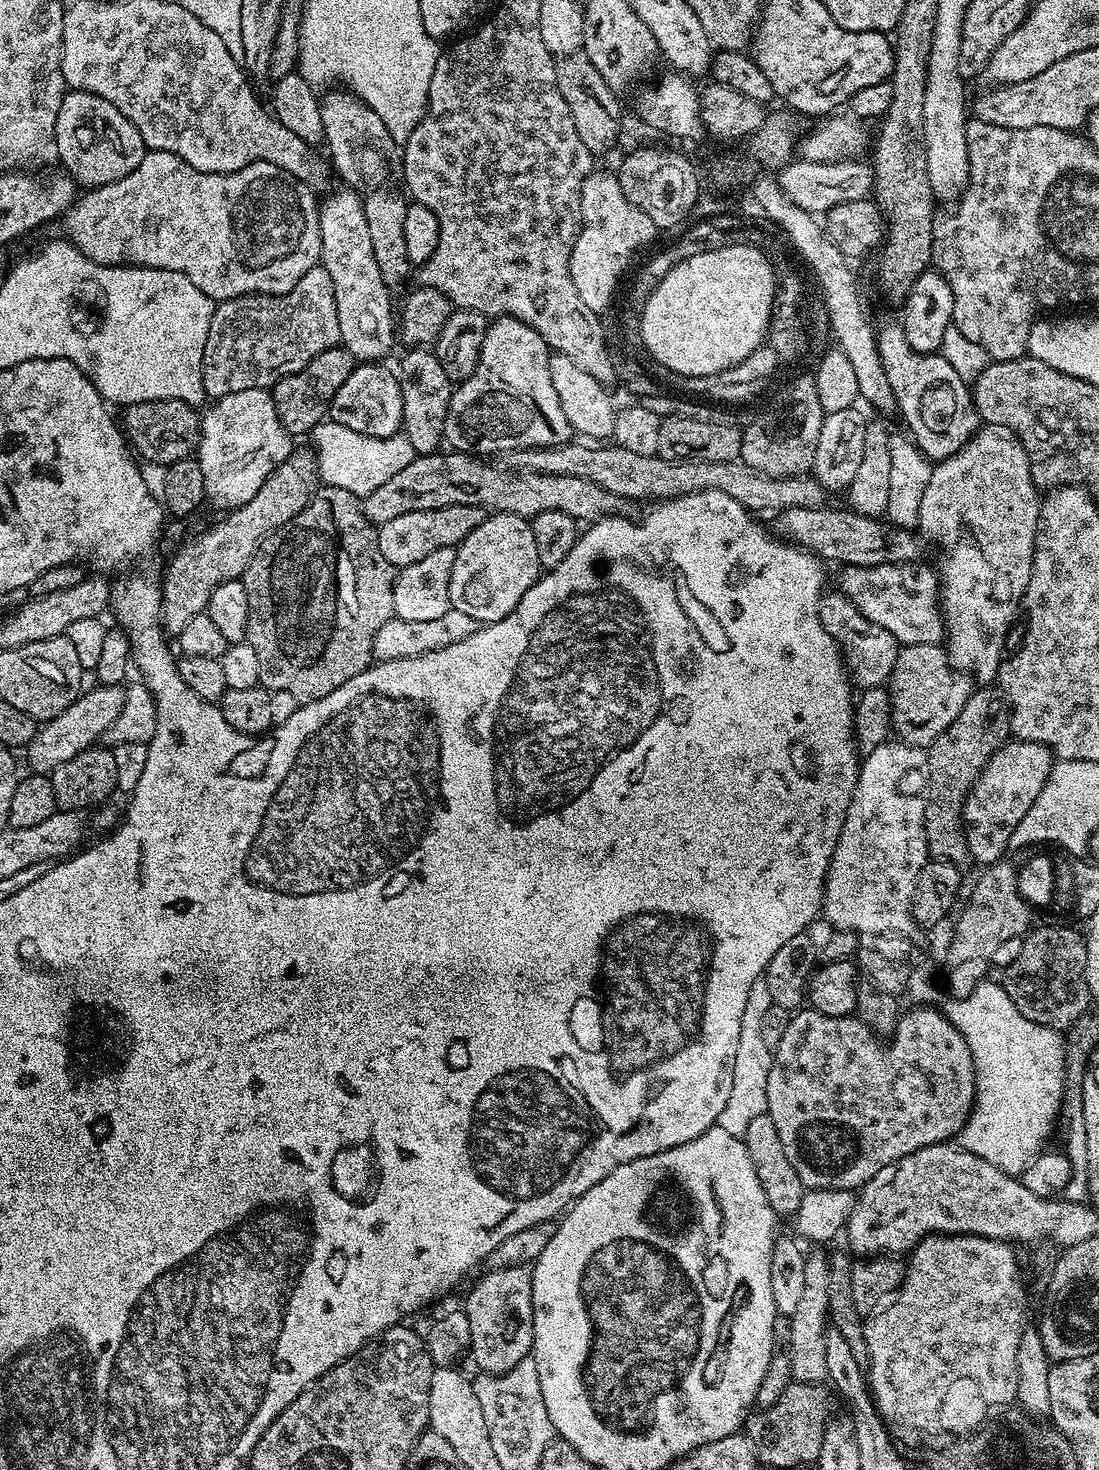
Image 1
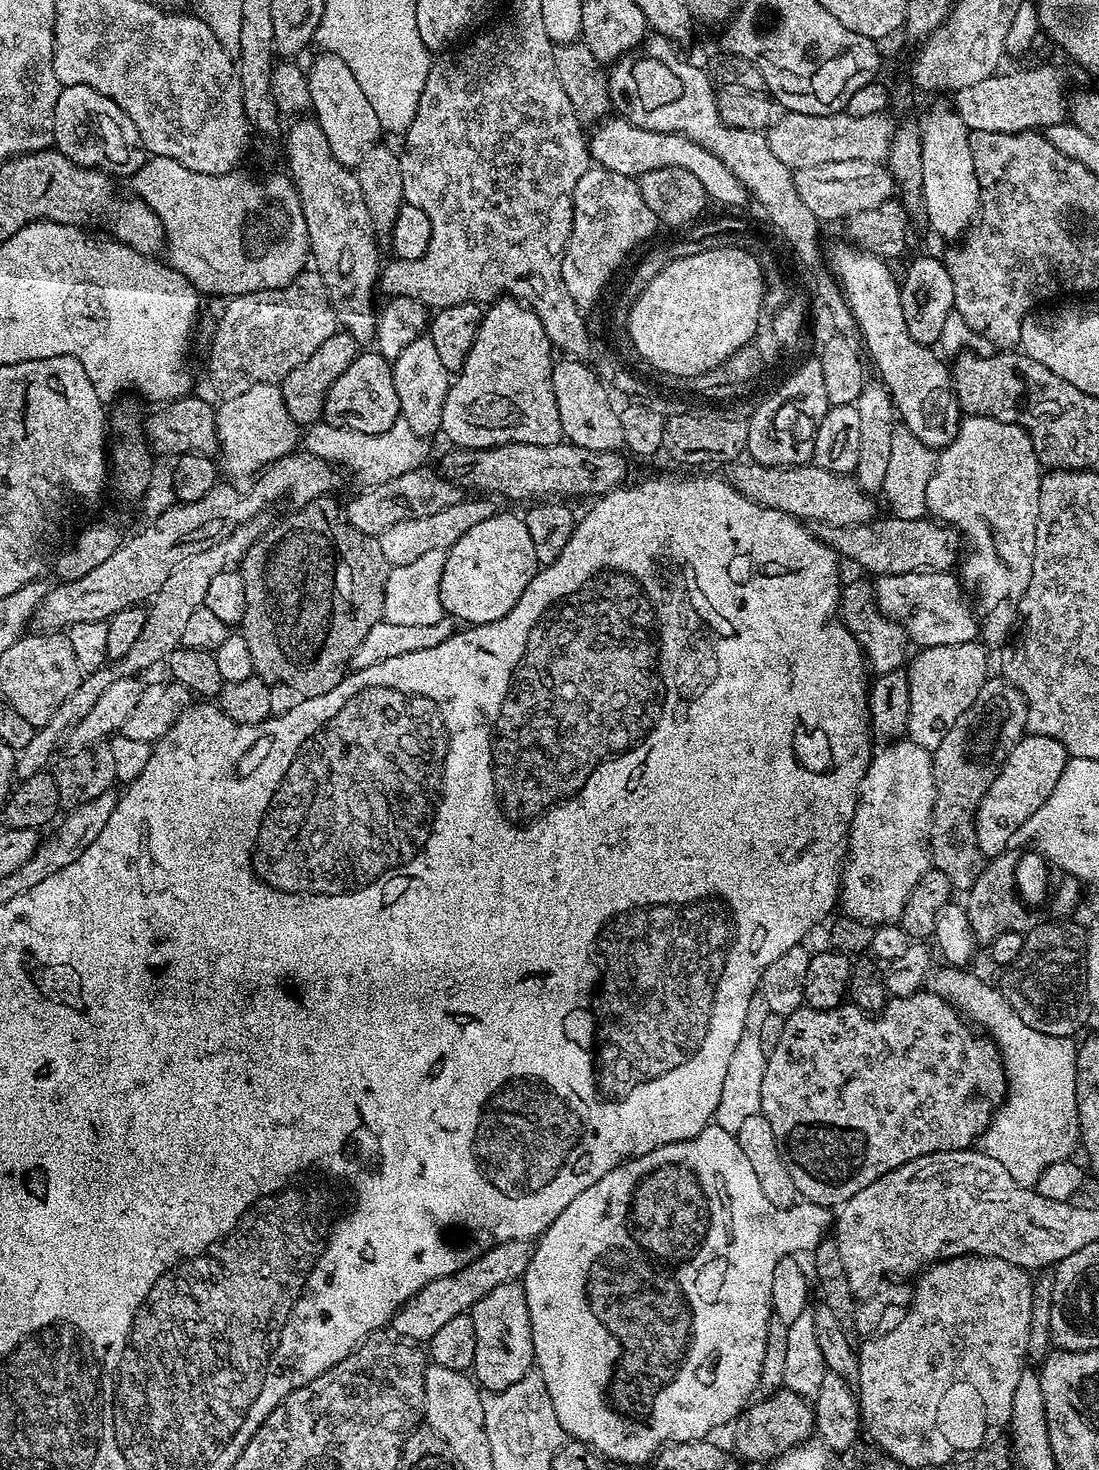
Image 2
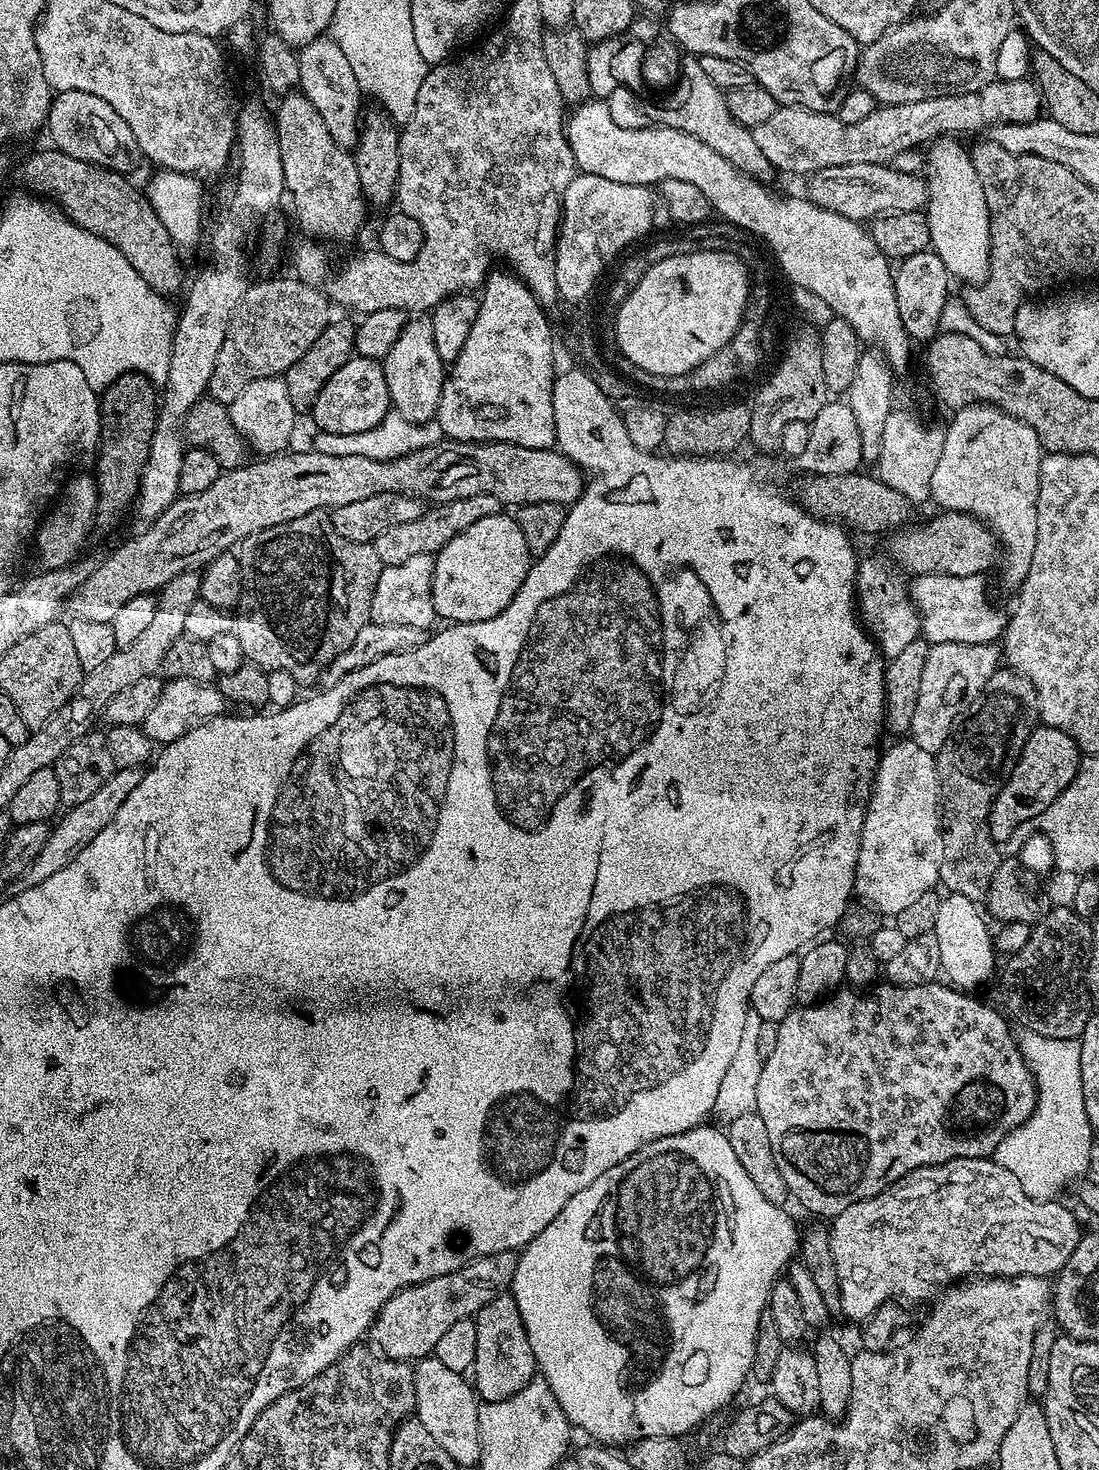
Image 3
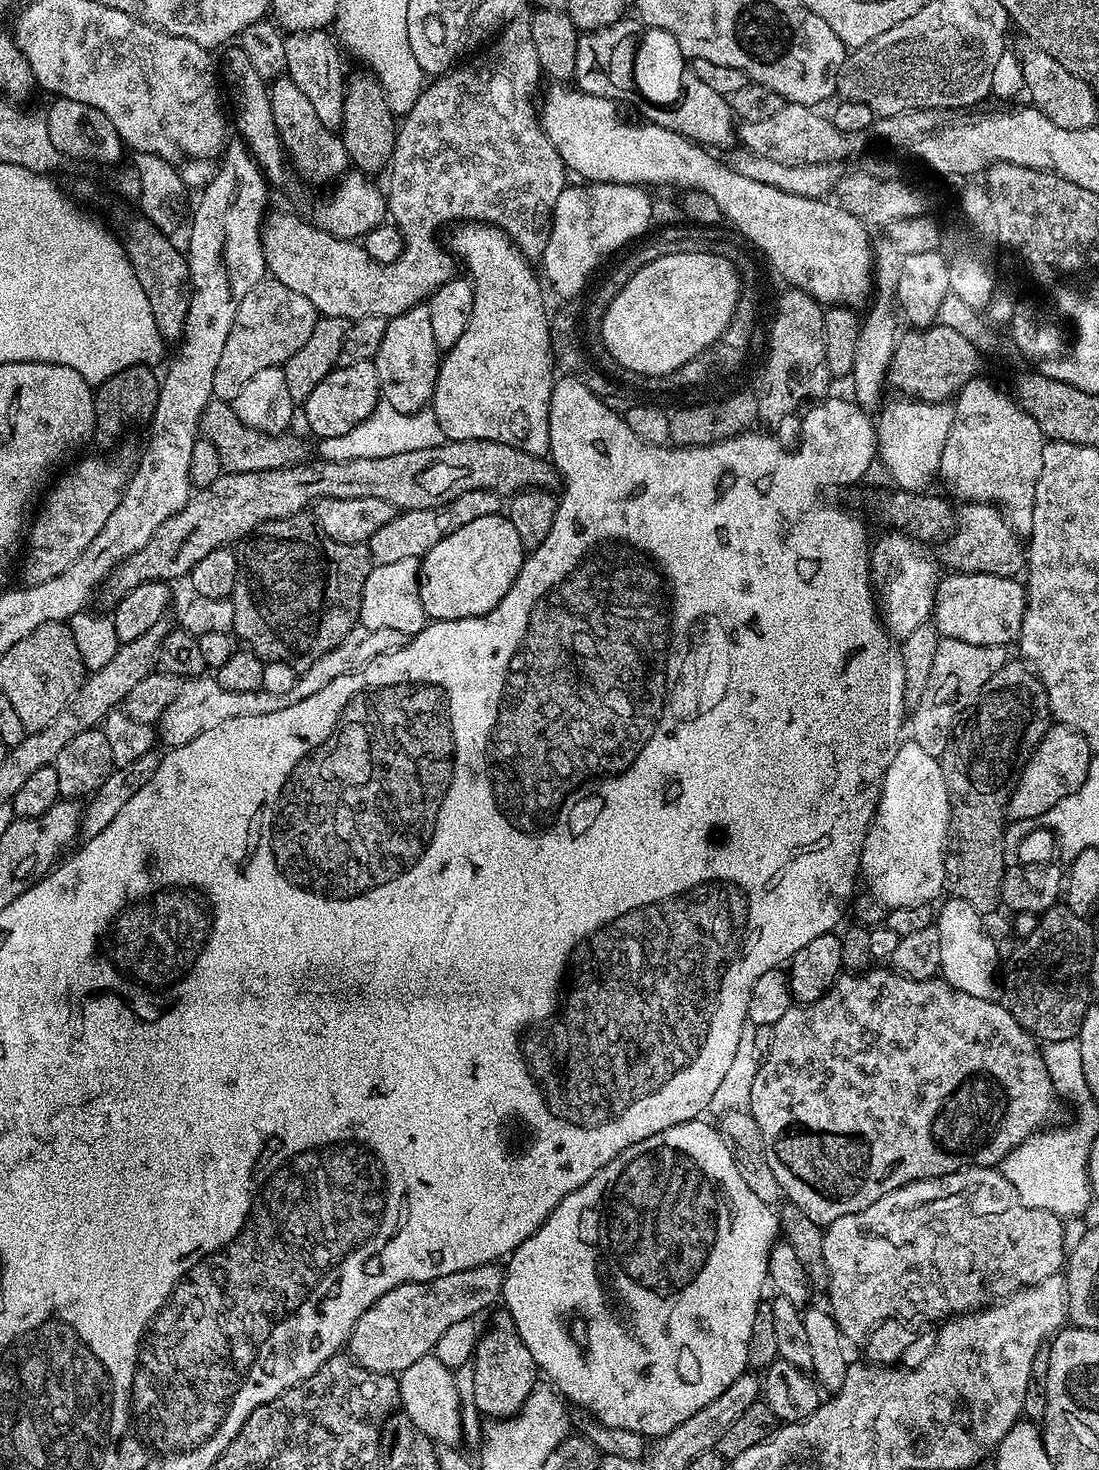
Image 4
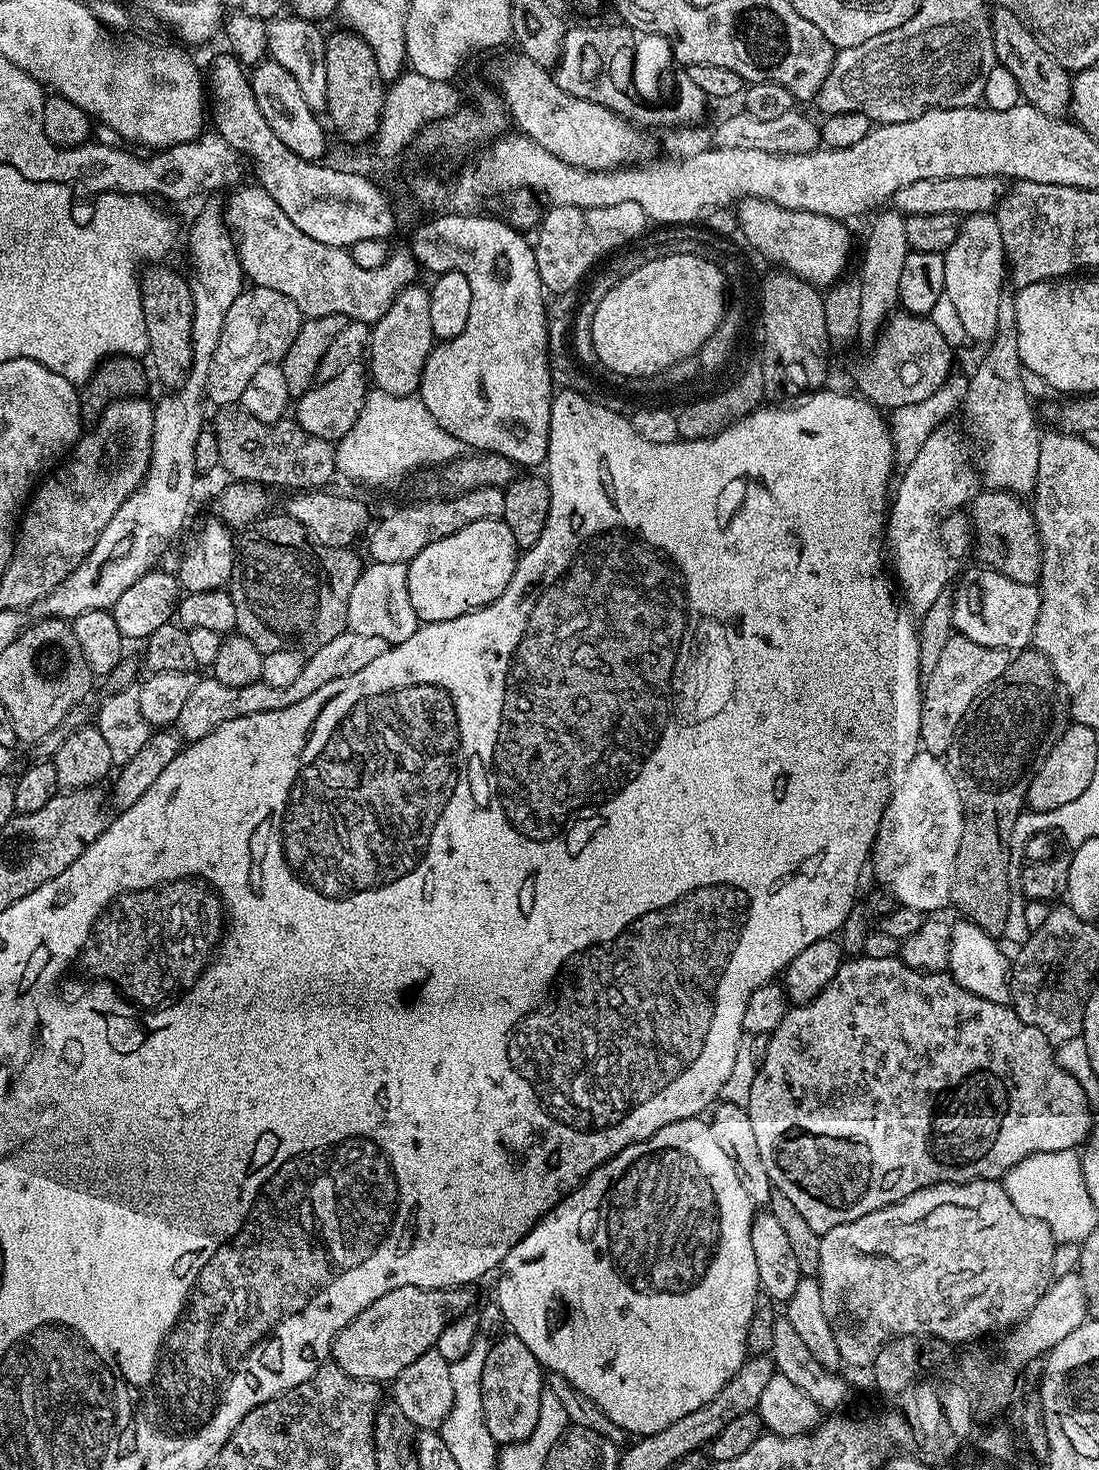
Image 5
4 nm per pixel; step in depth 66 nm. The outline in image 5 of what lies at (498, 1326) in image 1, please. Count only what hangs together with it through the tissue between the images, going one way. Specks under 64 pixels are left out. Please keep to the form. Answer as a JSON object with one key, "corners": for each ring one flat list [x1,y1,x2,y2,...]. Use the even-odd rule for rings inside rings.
{"corners":[[505,1334,501,1340,492,1340,490,1354,486,1354,486,1362,482,1366,482,1410,488,1433,492,1435,497,1445,516,1444,530,1436,538,1420,538,1406,540,1395,546,1391,546,1372,540,1367,538,1358,530,1354,530,1346,522,1342,517,1336]]}

